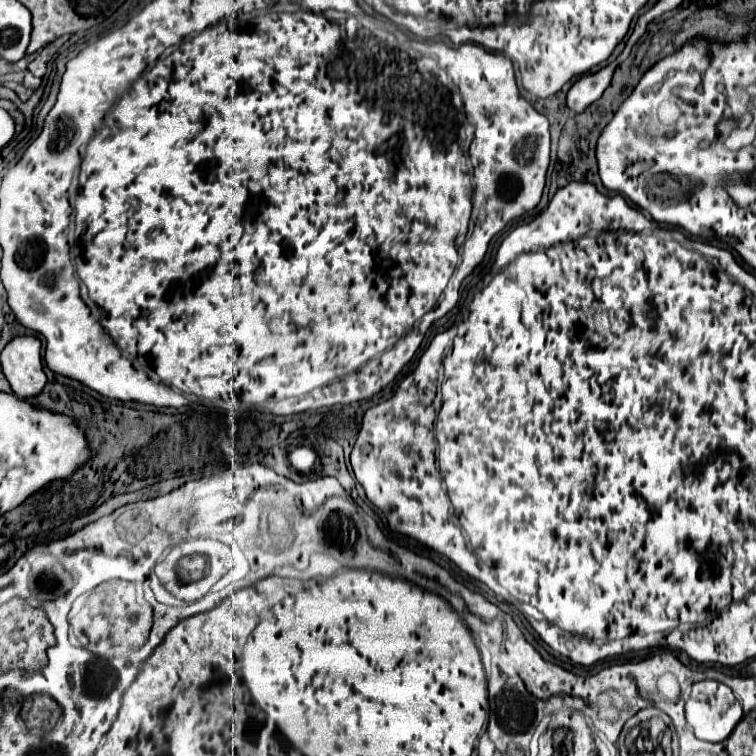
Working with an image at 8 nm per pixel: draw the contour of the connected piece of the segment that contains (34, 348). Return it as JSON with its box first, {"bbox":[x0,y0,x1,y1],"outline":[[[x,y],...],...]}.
{"bbox":[2,336,46,398],"outline":[[[18,336],[2,350],[2,368],[18,398],[32,398],[46,384],[40,350],[42,344],[36,336]]]}

